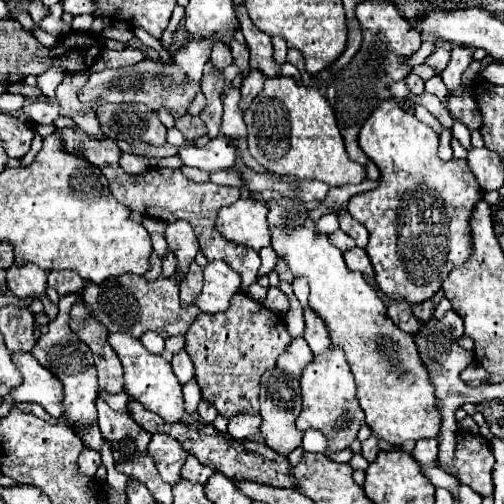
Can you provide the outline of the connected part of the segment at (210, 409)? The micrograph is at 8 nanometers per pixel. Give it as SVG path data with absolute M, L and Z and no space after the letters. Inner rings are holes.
M201 399L201 401L199 401L197 413L199 413L199 417L201 417L205 423L213 423L215 417L217 417L217 409L215 409L207 399Z

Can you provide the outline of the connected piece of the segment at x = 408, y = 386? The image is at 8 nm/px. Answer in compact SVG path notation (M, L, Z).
M267 201L269 203L269 229L273 231L273 249L281 259L287 261L289 269L293 271L295 277L307 277L311 295L309 295L309 305L313 311L325 321L331 343L341 347L347 355L351 373L355 377L357 385L357 397L361 403L361 409L365 411L365 421L375 431L381 439L385 439L391 445L403 447L409 441L419 441L419 439L429 439L439 435L439 409L435 409L435 389L431 385L427 367L423 365L417 345L411 335L403 333L387 315L387 307L383 305L381 297L377 295L375 287L371 287L359 273L351 273L345 267L343 253L335 249L335 245L329 243L325 235L315 235L315 223L305 221L303 229L295 229L293 233L285 235L277 223L297 219L299 213L285 211L277 201Z

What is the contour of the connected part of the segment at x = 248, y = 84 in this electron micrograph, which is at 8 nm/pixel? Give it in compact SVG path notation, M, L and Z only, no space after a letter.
M251 69L249 77L241 85L241 101L239 101L239 109L241 111L247 111L249 109L251 101L255 99L255 95L263 89L263 81L265 81L263 73L257 71L257 69Z

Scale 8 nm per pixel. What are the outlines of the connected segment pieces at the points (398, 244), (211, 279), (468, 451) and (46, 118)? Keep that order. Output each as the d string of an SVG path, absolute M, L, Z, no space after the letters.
M395 99L383 101L371 113L361 127L359 145L379 167L381 183L375 191L353 195L347 203L347 211L369 231L369 245L365 251L373 263L375 281L389 299L407 301L411 305L423 303L441 289L441 283L447 279L453 267L459 267L467 261L471 253L469 217L481 199L481 189L465 159L451 159L447 163L439 159L439 135L429 125L417 121L415 115L405 113Z
M211 261L205 267L205 285L197 297L197 307L203 313L219 313L231 305L231 297L239 291L239 273L235 273L225 261Z
M459 431L457 445L455 445L455 477L469 485L475 493L491 495L493 469L495 457L491 453L489 443L481 435L473 435L467 431Z
M43 99L27 101L21 111L27 117L29 125L35 125L35 123L47 125L47 123L53 123L55 117L59 117L59 101L55 101L55 103L47 103Z

